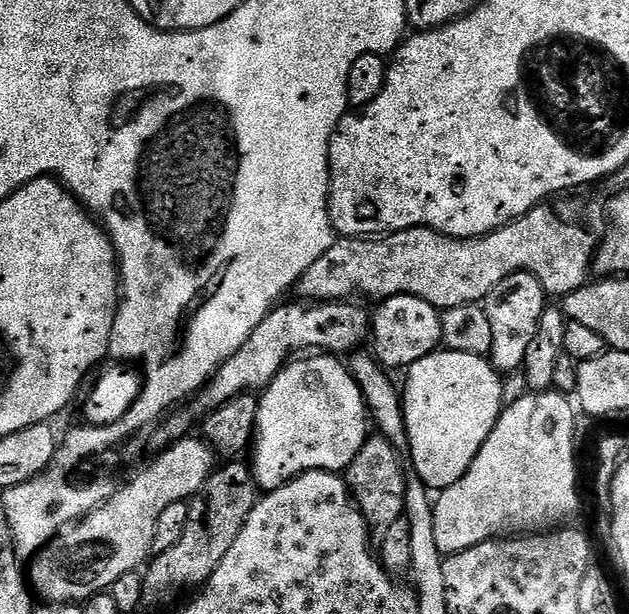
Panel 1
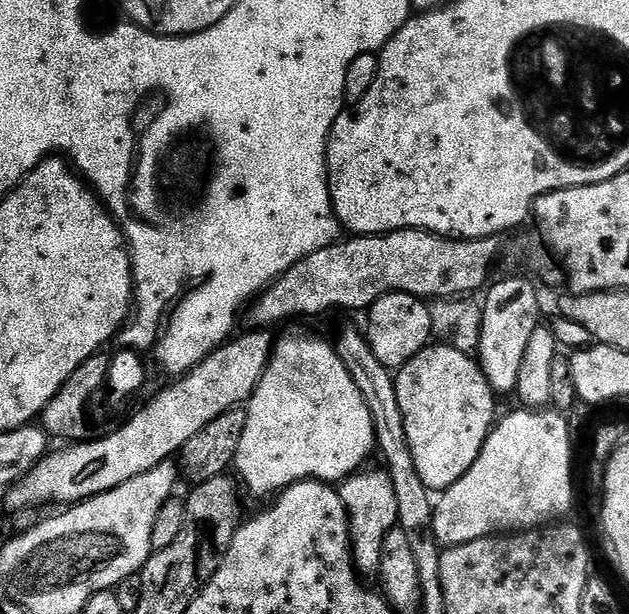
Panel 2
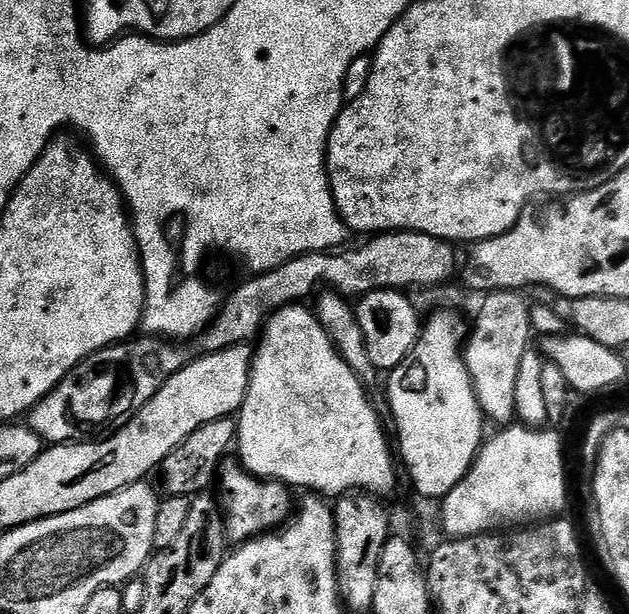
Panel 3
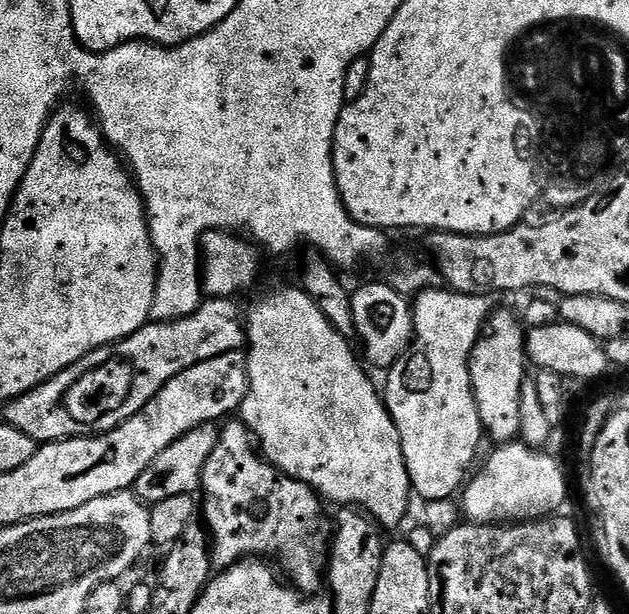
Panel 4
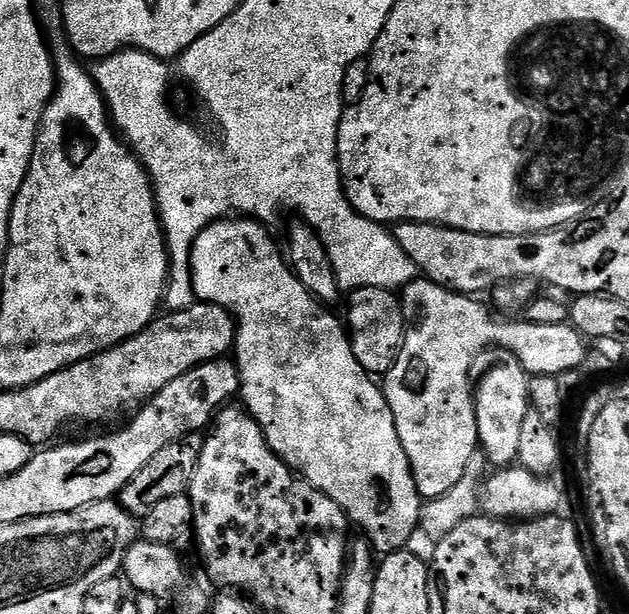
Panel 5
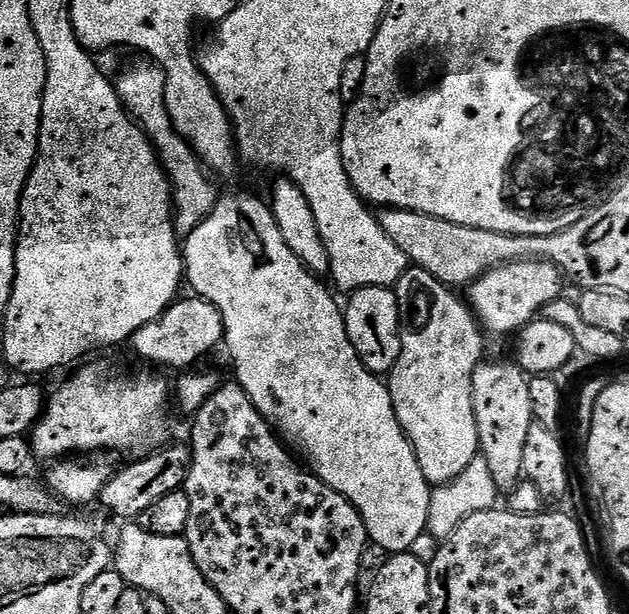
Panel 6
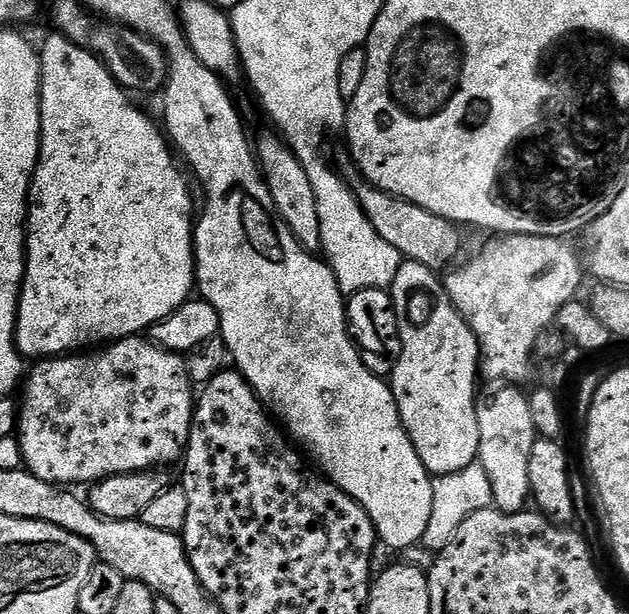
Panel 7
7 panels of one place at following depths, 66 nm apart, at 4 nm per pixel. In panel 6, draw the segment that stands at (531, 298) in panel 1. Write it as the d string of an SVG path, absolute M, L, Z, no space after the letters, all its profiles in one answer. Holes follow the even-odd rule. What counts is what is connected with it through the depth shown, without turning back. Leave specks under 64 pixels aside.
M482 362L472 375L472 405L480 439L479 455L486 458L497 489L511 490L521 483L524 475L522 452L530 435L532 407L530 406L529 377L516 362L488 364Z

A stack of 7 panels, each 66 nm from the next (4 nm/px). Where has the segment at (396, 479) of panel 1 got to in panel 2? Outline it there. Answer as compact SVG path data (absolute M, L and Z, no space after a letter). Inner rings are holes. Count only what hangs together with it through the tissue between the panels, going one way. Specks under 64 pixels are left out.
M383 466L365 467L353 472L345 480L339 481L338 491L342 498L342 506L348 515L348 533L352 539L352 563L356 571L379 573L382 562L382 550L386 542L386 534L398 527L398 498L394 494L394 482L390 482L388 469Z

